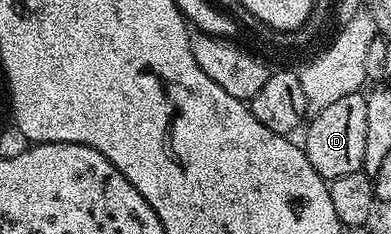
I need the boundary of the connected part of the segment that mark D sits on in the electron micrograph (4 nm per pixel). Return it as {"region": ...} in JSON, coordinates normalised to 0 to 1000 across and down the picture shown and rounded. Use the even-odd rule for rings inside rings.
{"region":[[[928,389],[885,402],[864,436],[816,466],[808,496],[785,517],[788,568],[772,594],[772,628],[793,709],[826,769],[849,774],[885,744],[905,744],[931,714],[936,658],[936,406]]]}

